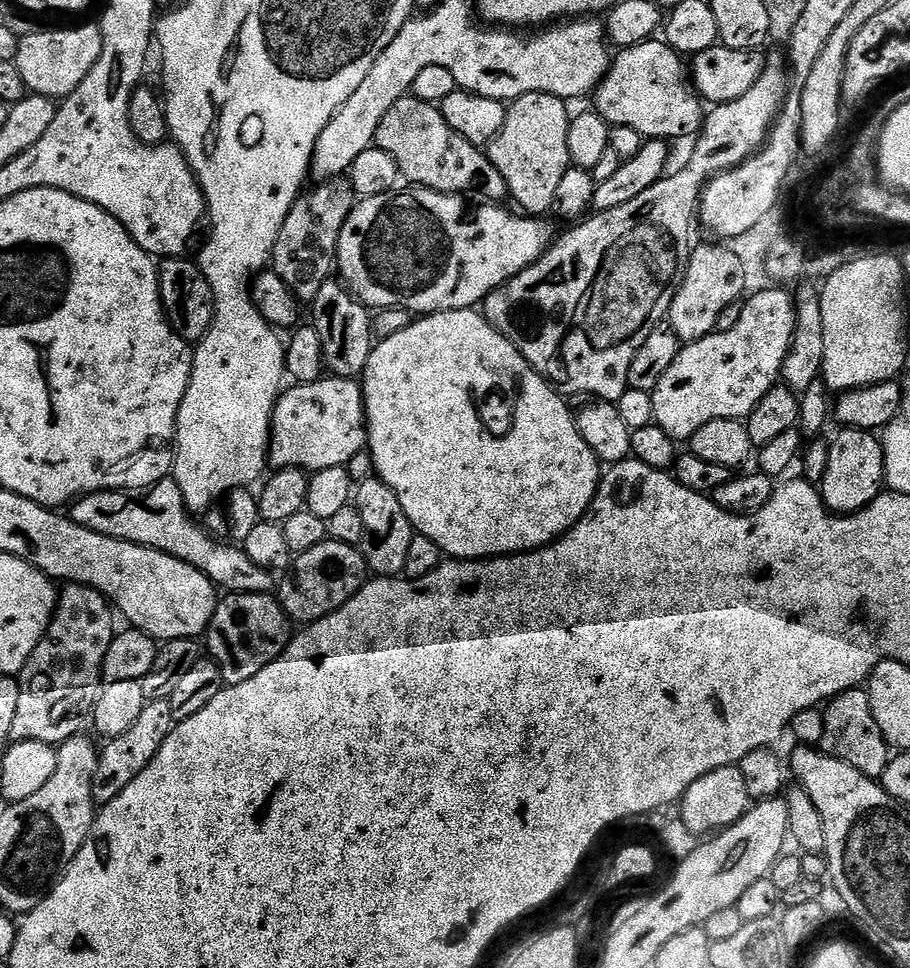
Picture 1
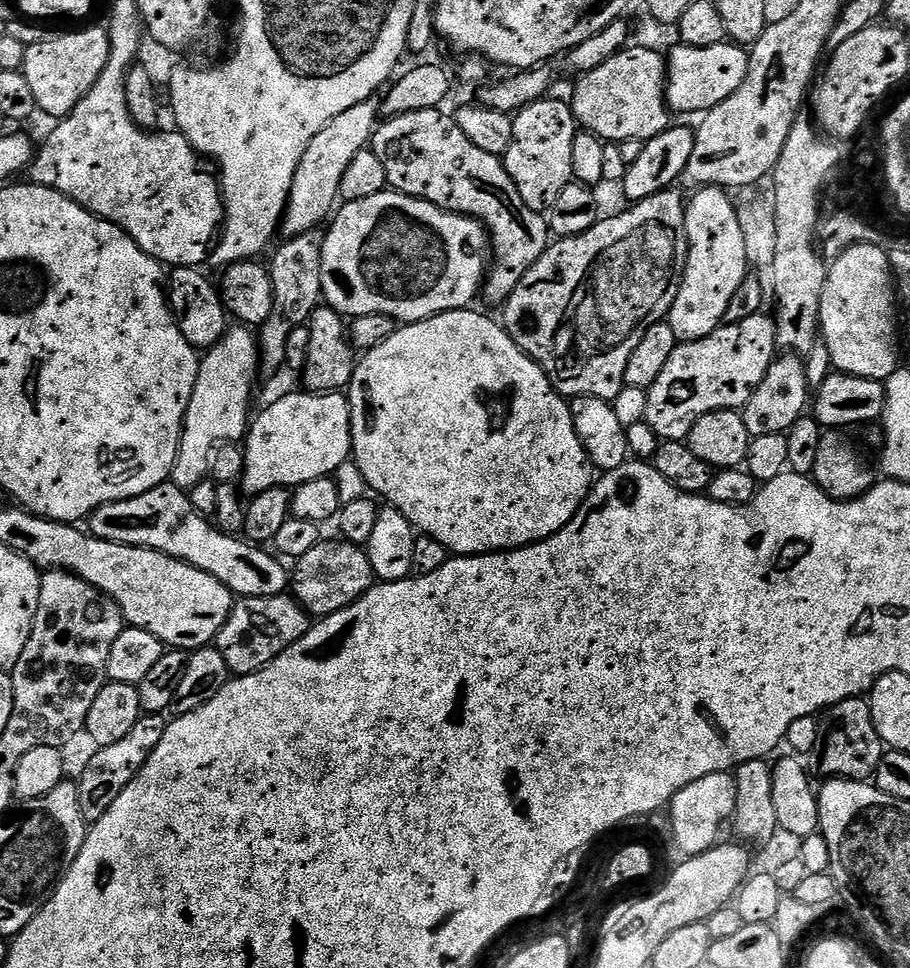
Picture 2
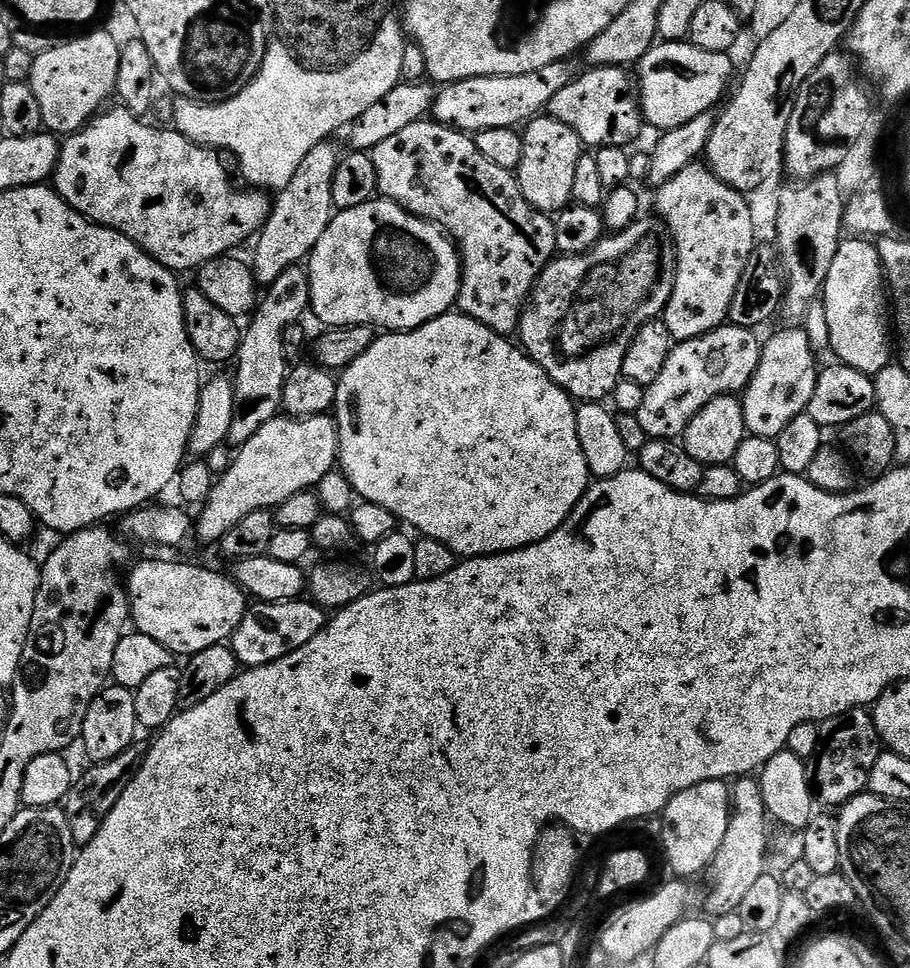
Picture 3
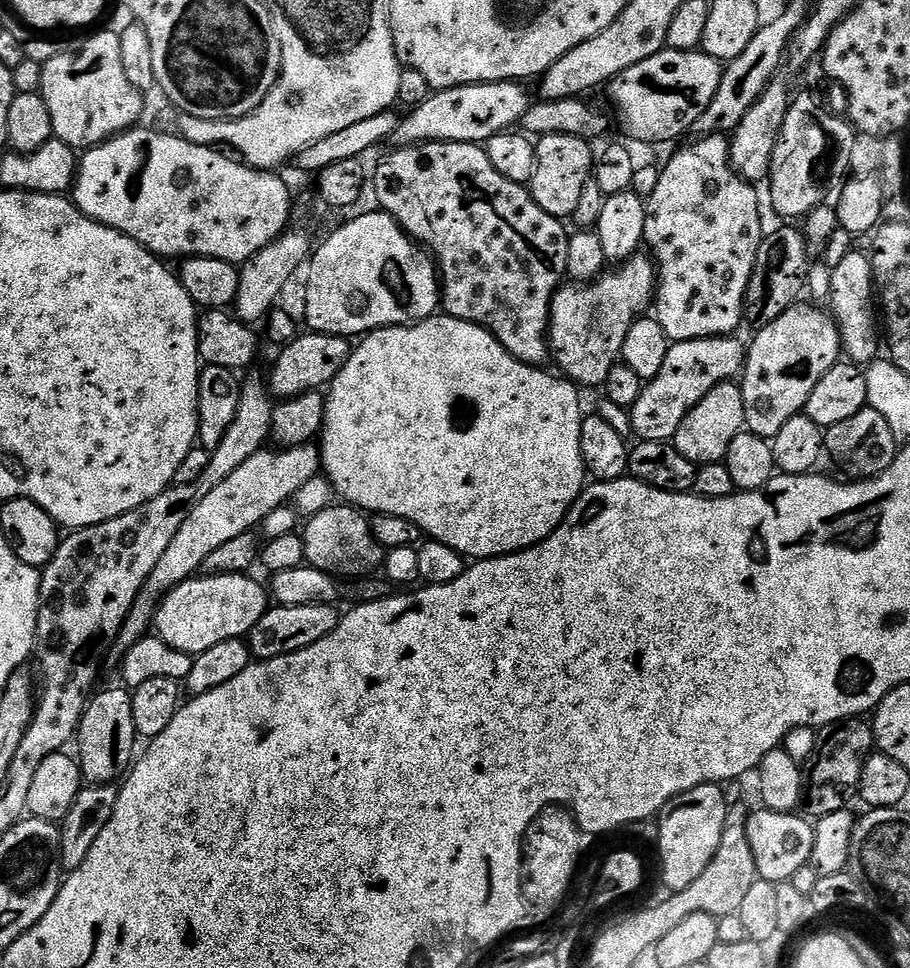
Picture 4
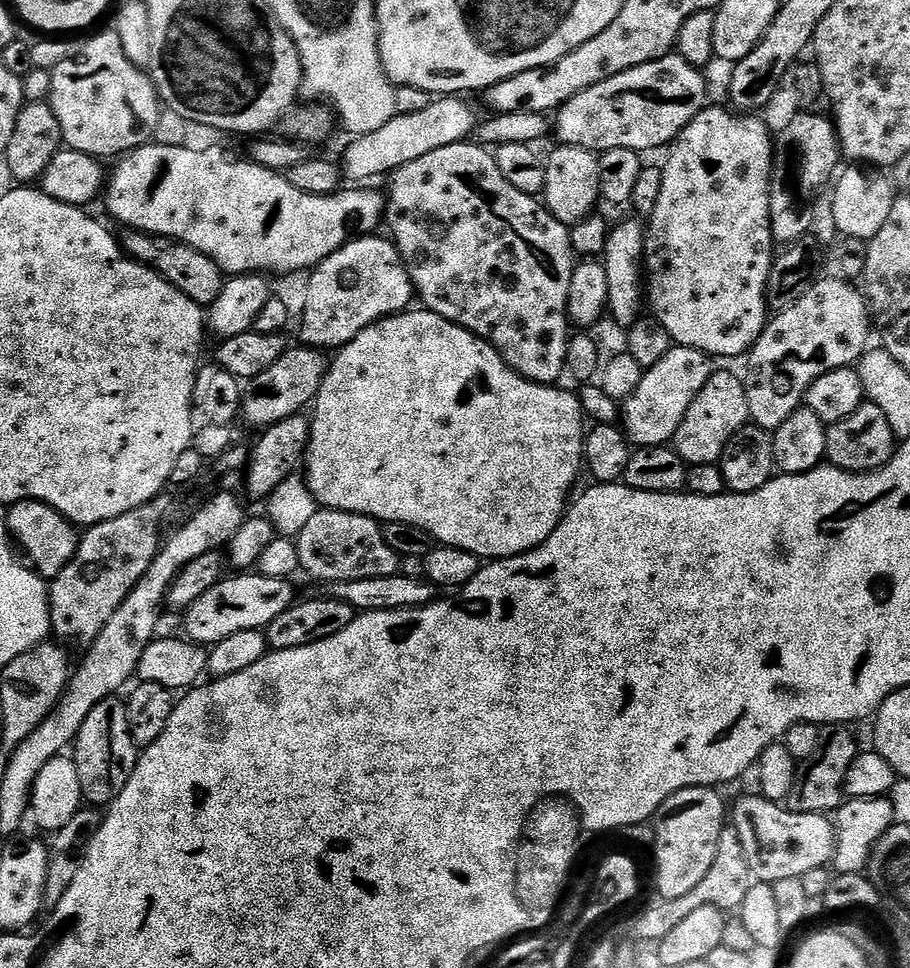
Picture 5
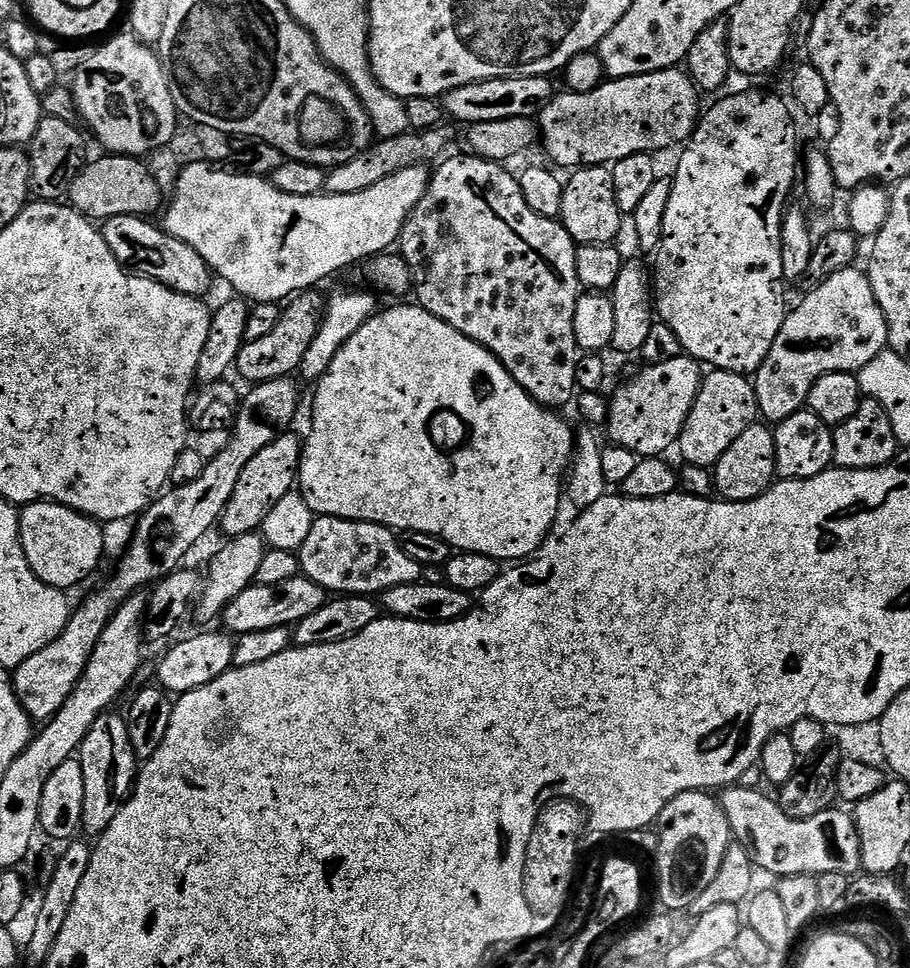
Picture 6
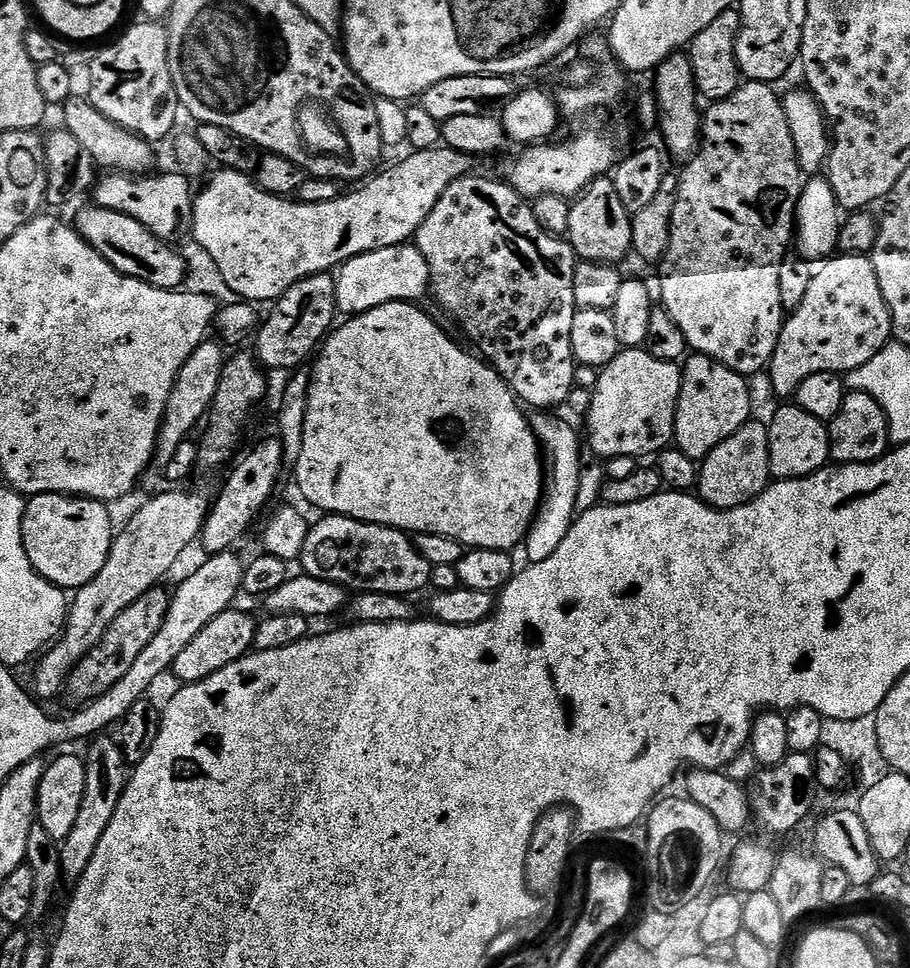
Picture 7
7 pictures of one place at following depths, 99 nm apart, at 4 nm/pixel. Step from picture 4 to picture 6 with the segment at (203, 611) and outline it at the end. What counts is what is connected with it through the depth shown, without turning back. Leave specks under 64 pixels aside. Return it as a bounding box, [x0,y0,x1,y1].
[222,574,330,634]

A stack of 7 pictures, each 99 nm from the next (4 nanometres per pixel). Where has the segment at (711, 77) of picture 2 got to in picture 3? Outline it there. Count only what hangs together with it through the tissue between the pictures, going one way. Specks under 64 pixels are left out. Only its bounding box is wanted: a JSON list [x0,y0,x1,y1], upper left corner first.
[634,40,734,133]

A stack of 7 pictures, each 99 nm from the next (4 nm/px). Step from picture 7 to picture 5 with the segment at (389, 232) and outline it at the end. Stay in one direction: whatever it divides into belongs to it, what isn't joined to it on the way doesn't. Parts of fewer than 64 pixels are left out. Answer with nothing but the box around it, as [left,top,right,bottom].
[102,142,386,276]

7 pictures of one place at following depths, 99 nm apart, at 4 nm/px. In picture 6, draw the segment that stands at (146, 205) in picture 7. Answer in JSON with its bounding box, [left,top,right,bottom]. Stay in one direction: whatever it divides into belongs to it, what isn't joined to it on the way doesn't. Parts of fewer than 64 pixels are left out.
[66,154,160,222]

